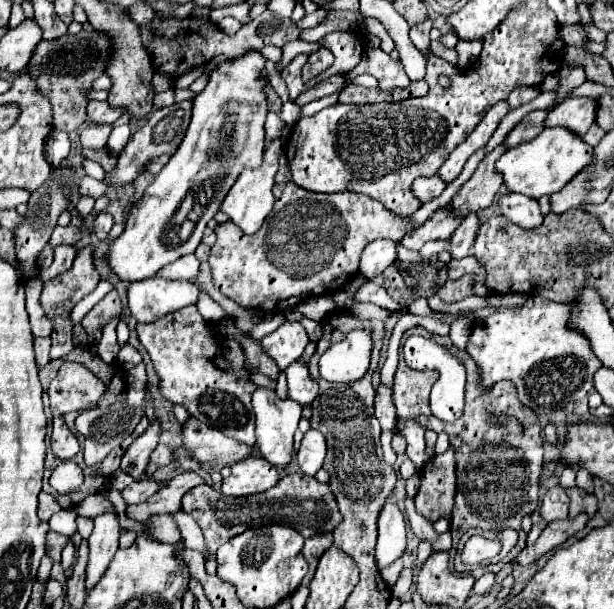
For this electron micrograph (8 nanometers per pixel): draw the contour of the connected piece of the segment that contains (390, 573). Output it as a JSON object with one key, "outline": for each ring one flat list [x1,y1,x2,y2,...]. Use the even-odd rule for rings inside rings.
{"outline":[[398,560,396,564,392,564,392,568,386,568,386,570,382,572,382,578,384,578,384,582,386,582,390,588,392,588,392,586,394,586,394,582,398,580,398,576,400,576,402,568,404,568,404,566,402,566,402,562]]}

